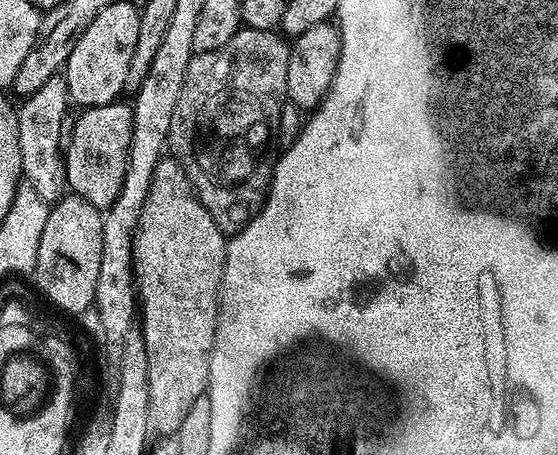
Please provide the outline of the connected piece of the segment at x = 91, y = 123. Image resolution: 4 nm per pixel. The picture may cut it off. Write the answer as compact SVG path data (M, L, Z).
M117 101L87 108L80 114L76 124L73 127L71 124L70 138L66 143L66 183L68 179L72 186L69 188L89 199L95 207L107 209L114 205L126 181L133 143L133 108L124 101Z

